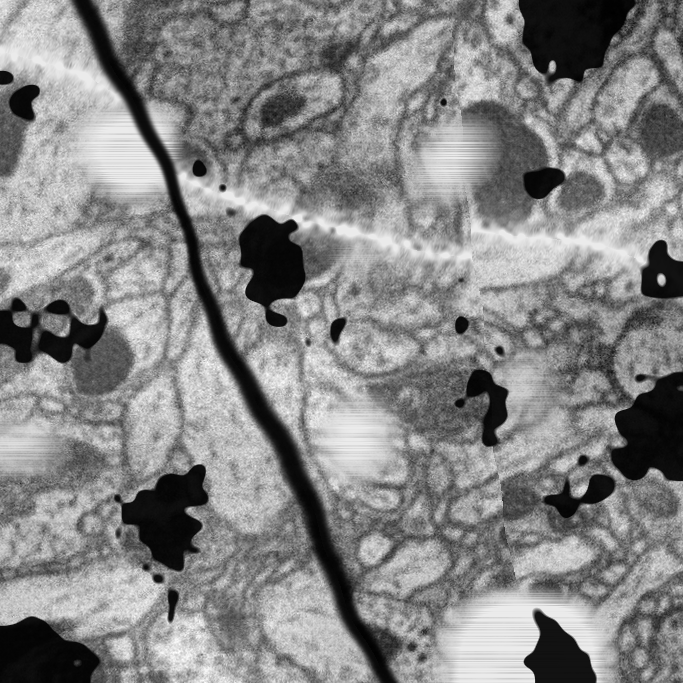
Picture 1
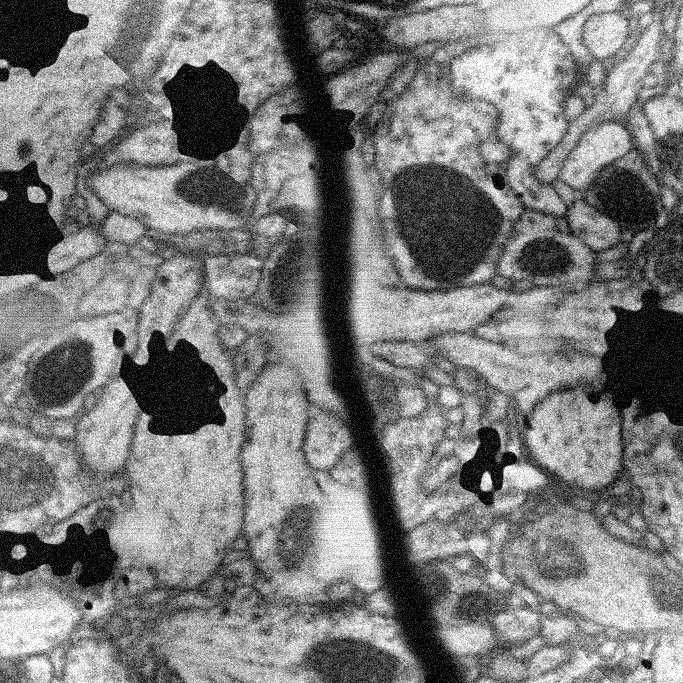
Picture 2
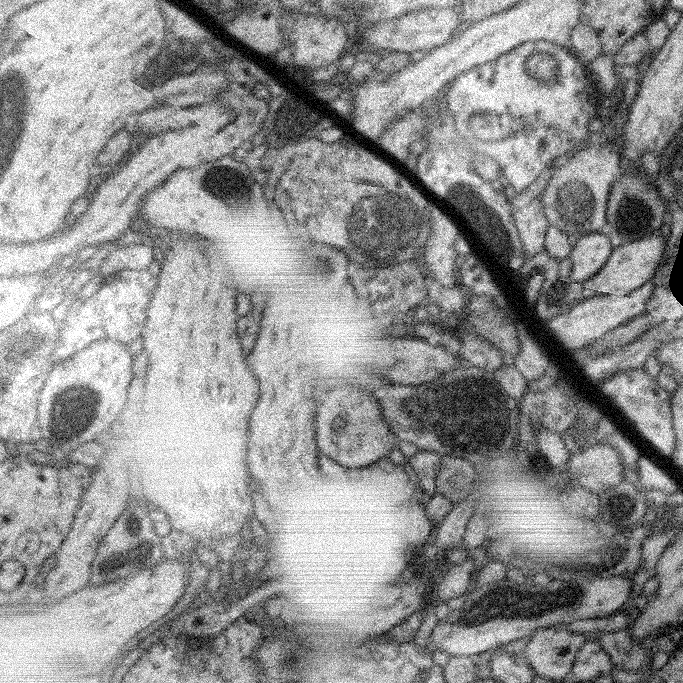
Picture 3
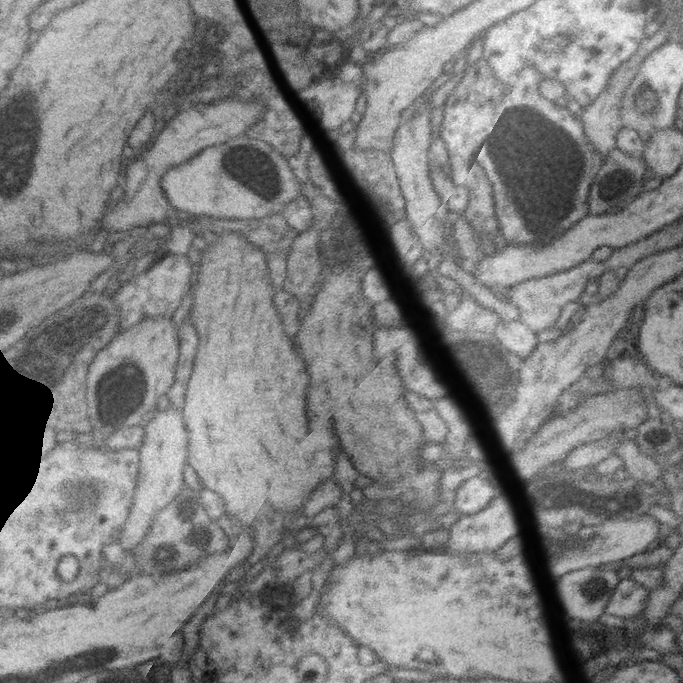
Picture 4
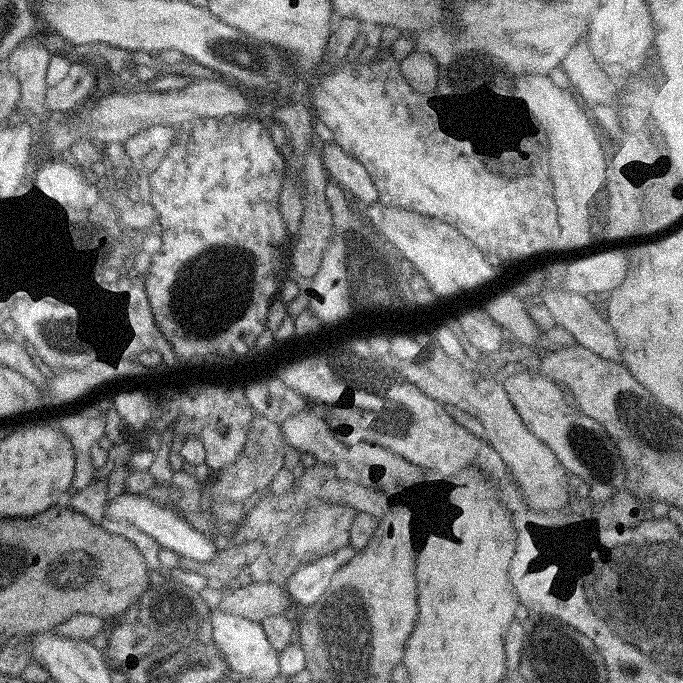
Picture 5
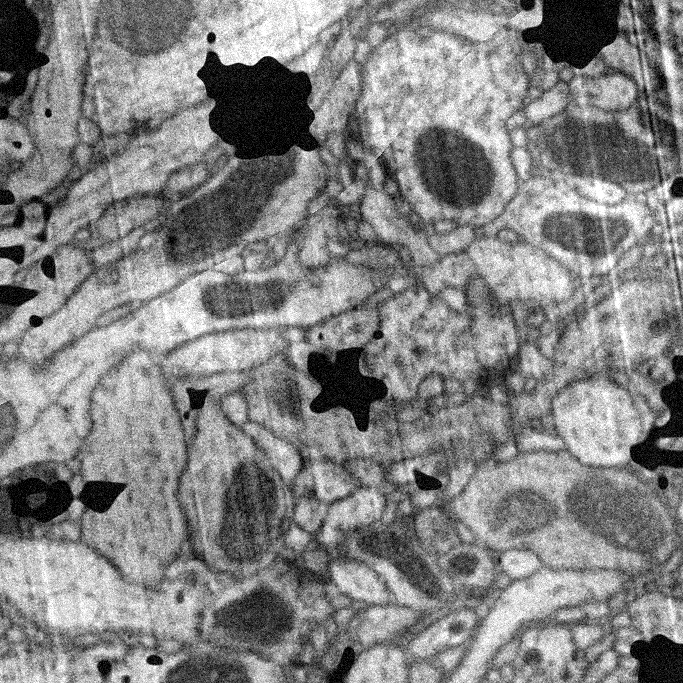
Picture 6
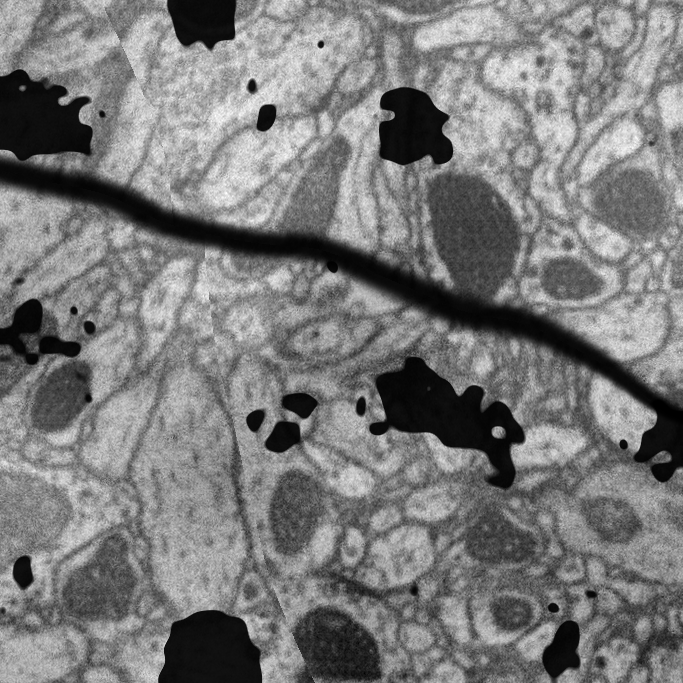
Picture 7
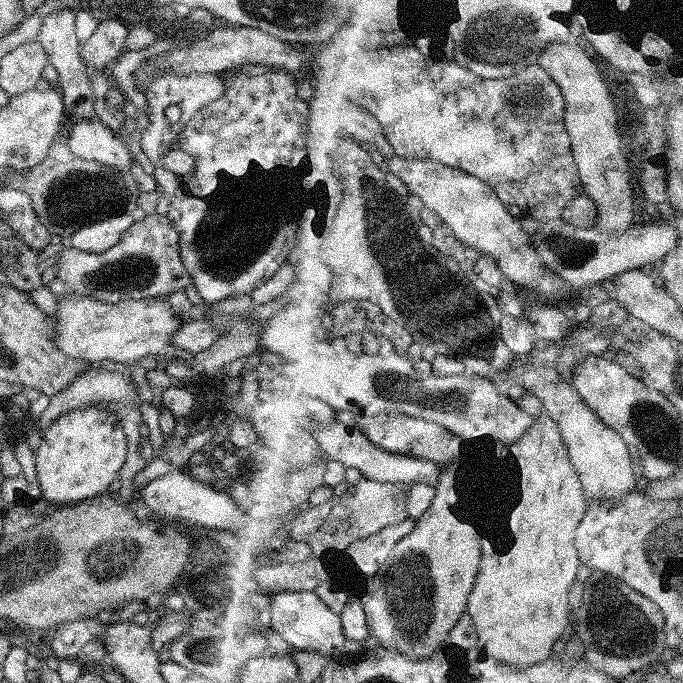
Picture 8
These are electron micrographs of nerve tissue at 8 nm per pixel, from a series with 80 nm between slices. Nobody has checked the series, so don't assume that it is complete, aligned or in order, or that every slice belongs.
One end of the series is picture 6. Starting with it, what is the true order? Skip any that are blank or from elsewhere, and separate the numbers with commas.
6, 5, 8, 7, 2, 1, 4, 3

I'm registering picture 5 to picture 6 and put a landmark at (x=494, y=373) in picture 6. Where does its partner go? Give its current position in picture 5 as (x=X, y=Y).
(x=134, y=438)

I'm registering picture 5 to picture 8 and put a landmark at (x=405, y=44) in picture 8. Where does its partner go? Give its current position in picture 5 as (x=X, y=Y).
(x=381, y=74)

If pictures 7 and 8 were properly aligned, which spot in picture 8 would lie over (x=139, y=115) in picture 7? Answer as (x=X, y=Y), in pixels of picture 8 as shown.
(x=578, y=116)

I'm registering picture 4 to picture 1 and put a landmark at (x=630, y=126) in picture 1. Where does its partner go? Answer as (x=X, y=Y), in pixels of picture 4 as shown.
(x=666, y=114)

